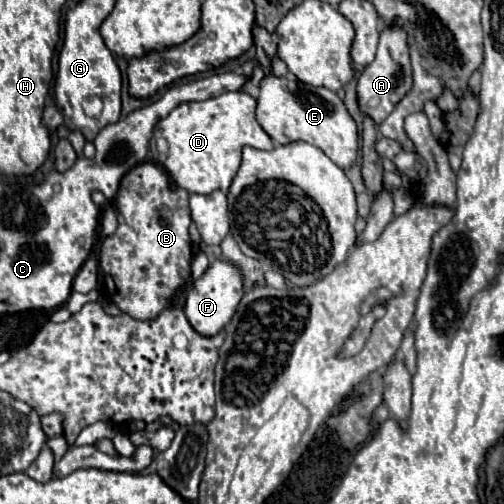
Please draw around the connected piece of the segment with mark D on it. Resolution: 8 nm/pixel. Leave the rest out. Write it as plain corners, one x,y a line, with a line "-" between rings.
227,92
215,98
207,98
203,102
185,102
169,112
163,120
159,120
151,139
152,161
167,170
173,182
179,188
185,188
189,194
211,194
213,190
227,192
233,176
239,170
241,148
253,146
261,150
271,150
273,140
255,120
255,98
245,92

